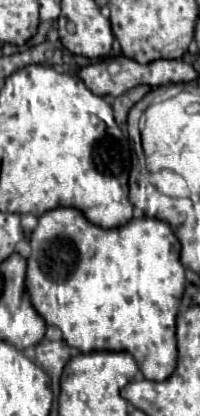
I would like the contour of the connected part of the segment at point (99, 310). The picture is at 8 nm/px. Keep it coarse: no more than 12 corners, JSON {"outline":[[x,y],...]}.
{"outline":[[58,207],[32,233],[32,305],[82,353],[176,369],[180,243]]}

